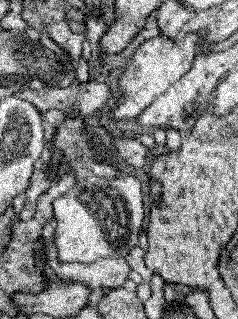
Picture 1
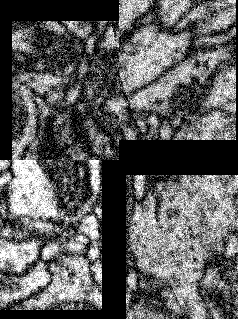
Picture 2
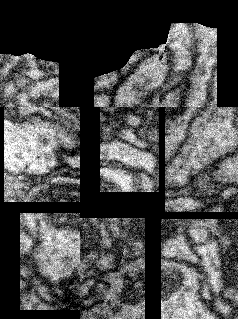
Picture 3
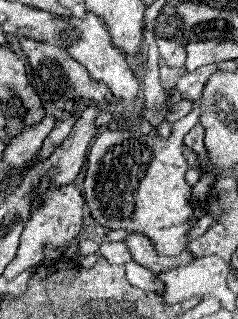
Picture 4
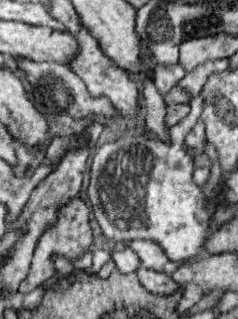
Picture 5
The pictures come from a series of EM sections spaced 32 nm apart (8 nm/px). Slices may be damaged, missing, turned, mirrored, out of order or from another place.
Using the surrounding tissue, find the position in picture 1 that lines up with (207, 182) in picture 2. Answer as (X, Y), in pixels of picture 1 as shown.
(210, 158)

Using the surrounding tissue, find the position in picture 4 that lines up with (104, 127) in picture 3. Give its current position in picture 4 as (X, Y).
(51, 149)

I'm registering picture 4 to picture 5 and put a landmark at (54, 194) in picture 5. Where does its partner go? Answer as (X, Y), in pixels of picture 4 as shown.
(48, 180)

